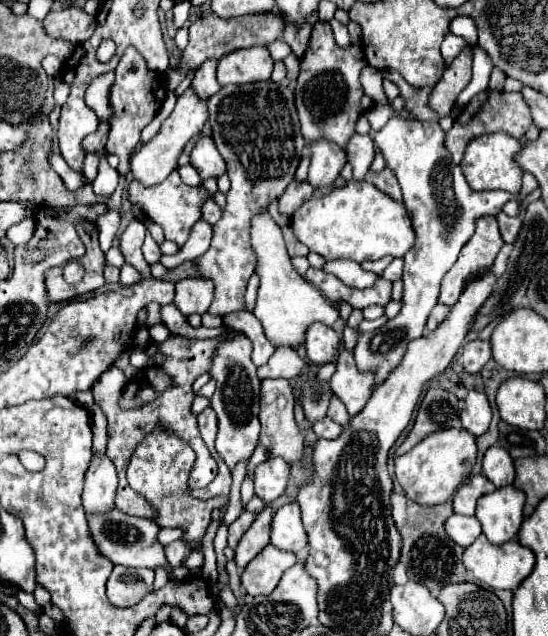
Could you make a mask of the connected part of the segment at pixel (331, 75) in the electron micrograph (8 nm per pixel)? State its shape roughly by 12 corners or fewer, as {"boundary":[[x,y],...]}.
{"boundary":[[328,21],[300,59],[296,109],[308,141],[340,147],[362,113],[360,45]]}

